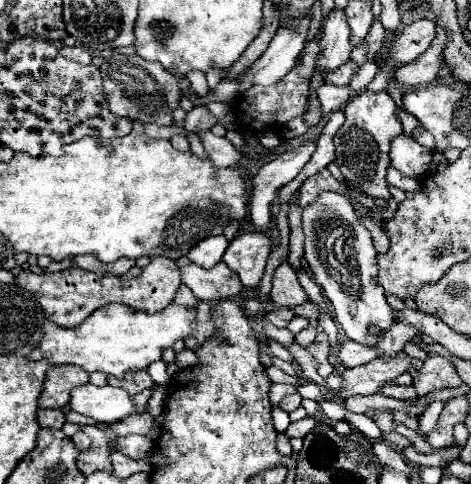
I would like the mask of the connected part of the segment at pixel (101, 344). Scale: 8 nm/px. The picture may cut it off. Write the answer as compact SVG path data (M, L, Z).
M177 302L157 314L131 310L121 304L107 304L75 328L59 328L55 322L45 320L41 350L51 364L77 364L87 372L105 372L109 376L123 378L127 372L145 370L151 362L161 360L165 348L173 348L177 340L191 336L197 324L195 318L195 306L183 306Z

